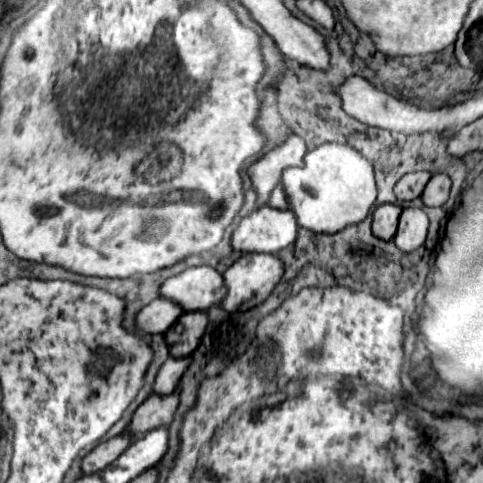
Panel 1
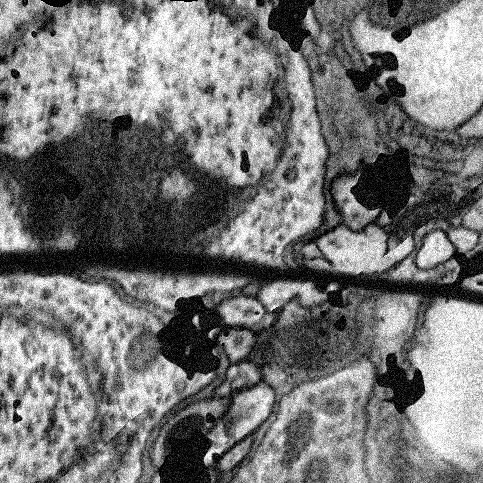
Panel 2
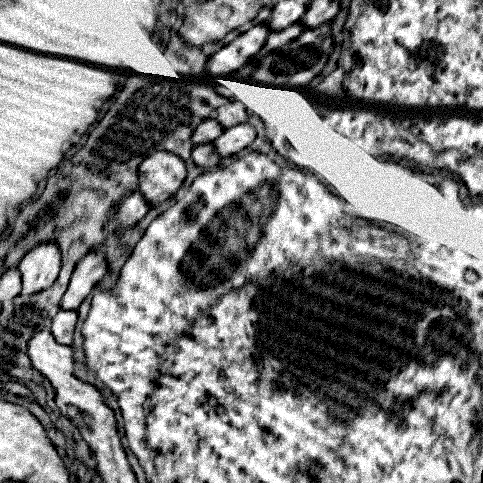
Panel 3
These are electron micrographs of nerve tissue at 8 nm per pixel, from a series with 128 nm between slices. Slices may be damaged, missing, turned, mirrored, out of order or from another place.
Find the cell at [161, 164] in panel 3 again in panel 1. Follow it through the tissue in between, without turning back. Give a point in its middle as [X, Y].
[251, 280]

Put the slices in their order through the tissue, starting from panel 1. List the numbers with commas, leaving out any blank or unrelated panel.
1, 2, 3

